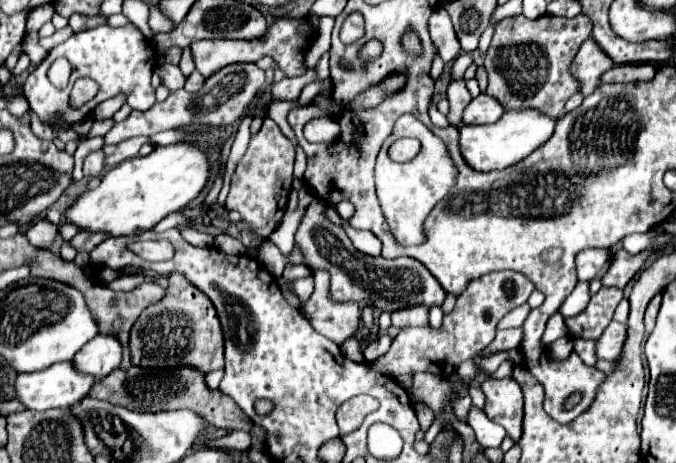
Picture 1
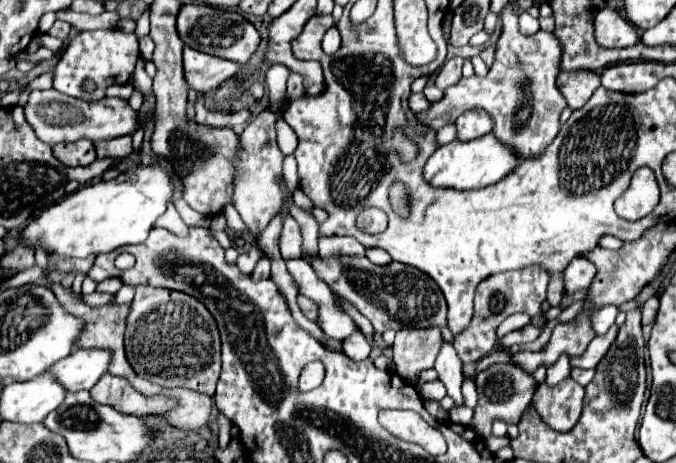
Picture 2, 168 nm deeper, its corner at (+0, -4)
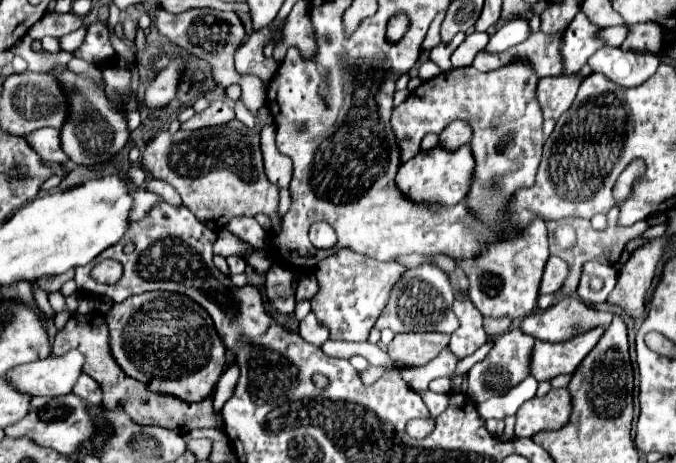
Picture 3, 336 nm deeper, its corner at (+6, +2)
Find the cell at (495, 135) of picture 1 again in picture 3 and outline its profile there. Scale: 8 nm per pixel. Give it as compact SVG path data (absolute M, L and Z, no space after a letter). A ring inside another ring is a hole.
M462 145L456 151L448 151L442 147L434 147L430 151L420 151L416 157L400 165L400 173L396 175L396 185L408 193L408 197L416 201L444 201L444 203L456 203L462 201L474 181L474 169L476 161L472 155L470 145Z

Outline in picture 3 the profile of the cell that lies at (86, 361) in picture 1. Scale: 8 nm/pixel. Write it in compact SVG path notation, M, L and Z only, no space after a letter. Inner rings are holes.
M76 349L56 357L50 355L40 361L32 361L28 365L20 365L6 377L14 381L14 385L22 393L32 395L66 395L74 389L76 379L82 375L84 355Z

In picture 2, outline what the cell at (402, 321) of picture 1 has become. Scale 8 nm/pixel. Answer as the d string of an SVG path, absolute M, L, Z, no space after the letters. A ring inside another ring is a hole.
M402 329L396 333L392 351L396 373L412 381L420 371L434 367L434 359L442 347L440 329Z

